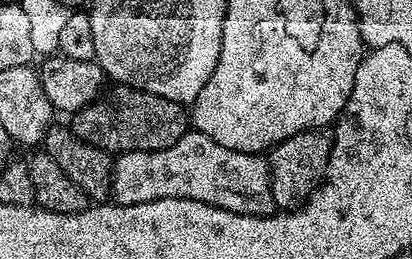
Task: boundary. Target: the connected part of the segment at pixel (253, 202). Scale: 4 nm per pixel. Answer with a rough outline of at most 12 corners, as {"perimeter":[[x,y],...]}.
{"perimeter":[[197,131],[117,154],[120,205],[171,197],[253,217],[275,208],[265,156]]}

